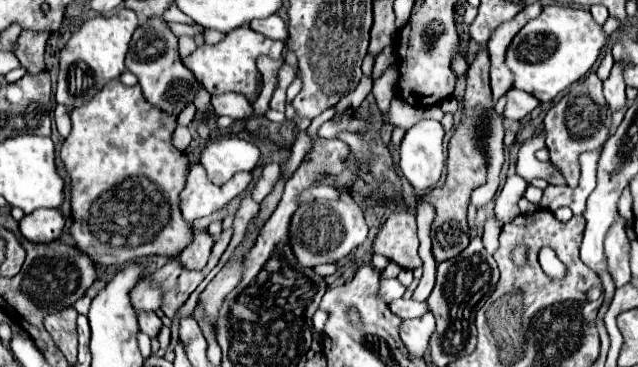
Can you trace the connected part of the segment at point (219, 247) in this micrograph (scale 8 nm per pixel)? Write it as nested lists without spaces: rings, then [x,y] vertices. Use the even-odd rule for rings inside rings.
[[[228,227],[228,229],[224,229],[224,231],[220,233],[220,237],[216,239],[216,243],[214,243],[214,247],[212,247],[212,253],[210,253],[210,259],[208,259],[208,265],[204,267],[204,273],[206,273],[206,275],[208,275],[208,273],[216,267],[216,263],[220,261],[222,253],[226,251],[226,247],[228,247],[228,243],[230,243],[230,237],[232,237],[232,229]]]

